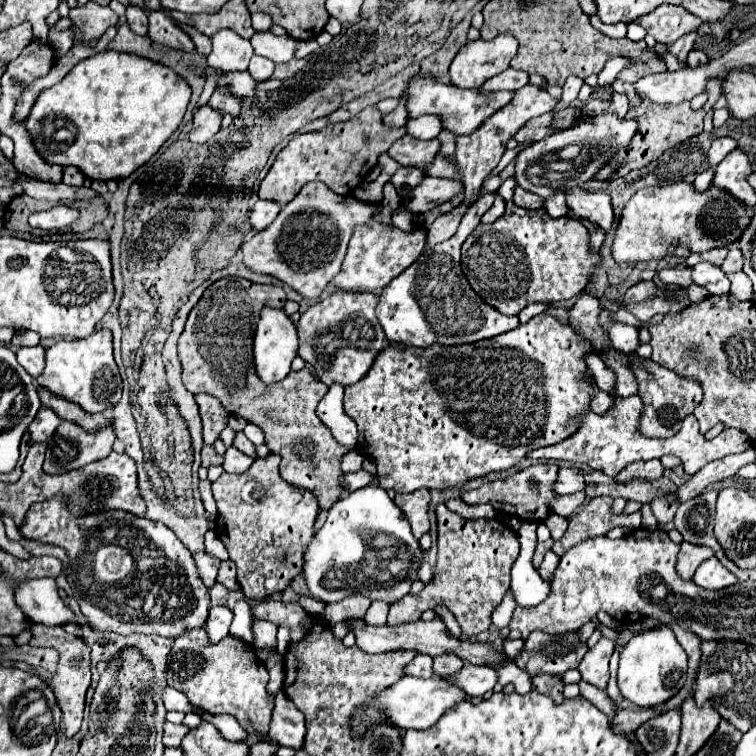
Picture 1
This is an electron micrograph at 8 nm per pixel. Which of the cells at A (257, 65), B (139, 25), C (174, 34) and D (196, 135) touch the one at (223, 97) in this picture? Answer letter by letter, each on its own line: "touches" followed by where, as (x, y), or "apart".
A: apart
B: apart
C: apart
D: touches (215, 108)

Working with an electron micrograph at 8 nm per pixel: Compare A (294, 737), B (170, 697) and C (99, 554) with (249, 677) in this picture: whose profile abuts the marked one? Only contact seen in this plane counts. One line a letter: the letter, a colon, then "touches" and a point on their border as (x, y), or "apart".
A: touches (270, 716)
B: touches (186, 697)
C: touches (188, 630)

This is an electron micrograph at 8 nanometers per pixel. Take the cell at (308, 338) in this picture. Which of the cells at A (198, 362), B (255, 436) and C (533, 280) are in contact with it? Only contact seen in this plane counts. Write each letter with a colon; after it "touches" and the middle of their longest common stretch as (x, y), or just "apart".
A: touches (316, 376)
B: apart
C: apart

